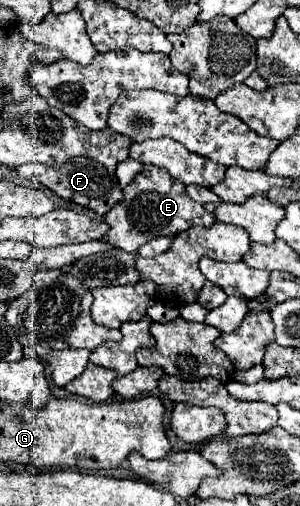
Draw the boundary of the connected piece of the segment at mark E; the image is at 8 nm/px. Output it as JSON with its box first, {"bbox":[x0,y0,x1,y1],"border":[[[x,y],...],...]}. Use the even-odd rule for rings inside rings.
{"bbox":[104,166,214,254],"border":[[[142,166],[136,178],[122,190],[122,196],[122,202],[114,204],[112,210],[104,214],[104,222],[110,226],[106,242],[130,254],[136,254],[144,242],[156,236],[176,236],[190,226],[214,224],[214,216],[186,194],[186,186],[158,166]]]}

